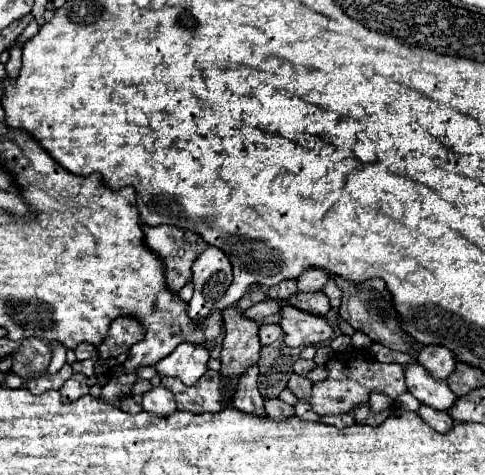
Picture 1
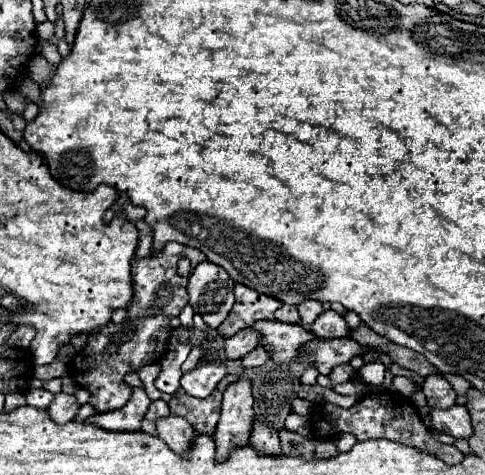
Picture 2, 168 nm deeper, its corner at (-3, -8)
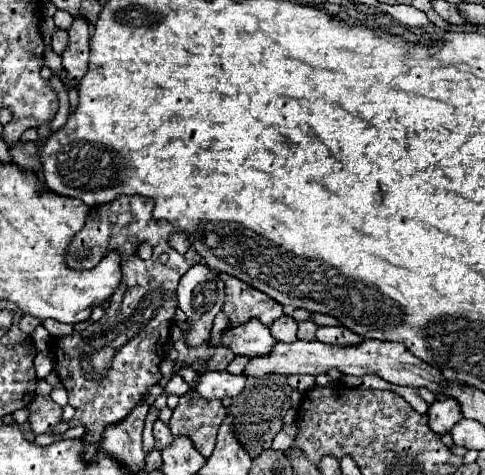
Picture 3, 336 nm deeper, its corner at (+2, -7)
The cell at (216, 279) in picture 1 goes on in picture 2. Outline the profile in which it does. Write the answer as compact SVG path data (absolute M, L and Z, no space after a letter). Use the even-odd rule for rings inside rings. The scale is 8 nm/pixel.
M205 260L195 266L187 284L189 304L201 314L207 326L217 328L231 312L233 286L235 282L231 276L217 264Z

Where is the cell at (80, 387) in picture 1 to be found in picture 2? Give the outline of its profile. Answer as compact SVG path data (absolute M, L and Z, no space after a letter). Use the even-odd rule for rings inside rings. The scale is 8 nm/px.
M59 392L59 394L55 396L55 400L51 402L51 406L49 406L49 416L51 416L51 420L57 422L57 424L65 424L65 422L69 422L69 420L75 418L77 410L79 410L77 398L75 398L73 394L63 394L63 392Z

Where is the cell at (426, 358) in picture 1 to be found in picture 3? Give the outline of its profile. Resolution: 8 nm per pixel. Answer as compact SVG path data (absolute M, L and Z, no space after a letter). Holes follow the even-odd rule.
M438 395L436 403L432 403L428 409L428 427L436 435L450 433L454 423L458 423L458 419L462 419L462 411L460 411L456 399Z

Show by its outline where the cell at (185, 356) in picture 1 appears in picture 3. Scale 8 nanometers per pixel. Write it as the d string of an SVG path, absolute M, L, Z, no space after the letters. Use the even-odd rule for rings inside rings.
M206 371L200 375L196 391L206 399L236 397L246 385L246 375L230 375L226 371Z

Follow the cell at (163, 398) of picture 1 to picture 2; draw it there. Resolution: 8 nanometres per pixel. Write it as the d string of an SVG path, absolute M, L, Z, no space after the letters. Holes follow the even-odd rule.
M169 414L163 416L155 422L157 426L157 434L161 440L167 442L167 446L175 452L185 452L195 436L195 430L191 428L191 424L187 420L183 420L181 416Z

